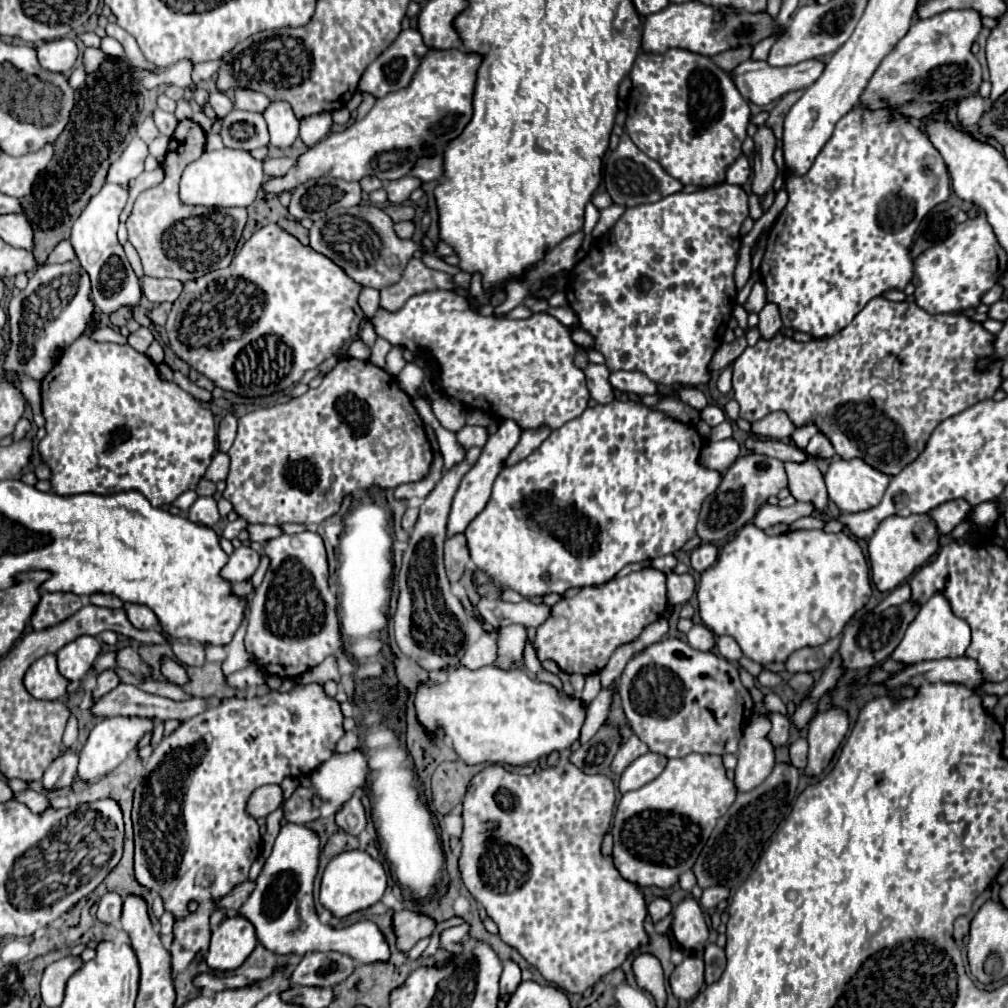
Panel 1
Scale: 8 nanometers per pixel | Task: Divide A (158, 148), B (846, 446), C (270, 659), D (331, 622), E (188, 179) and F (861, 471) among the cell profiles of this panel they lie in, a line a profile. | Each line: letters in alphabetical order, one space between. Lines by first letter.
A
B
C D
E
F

